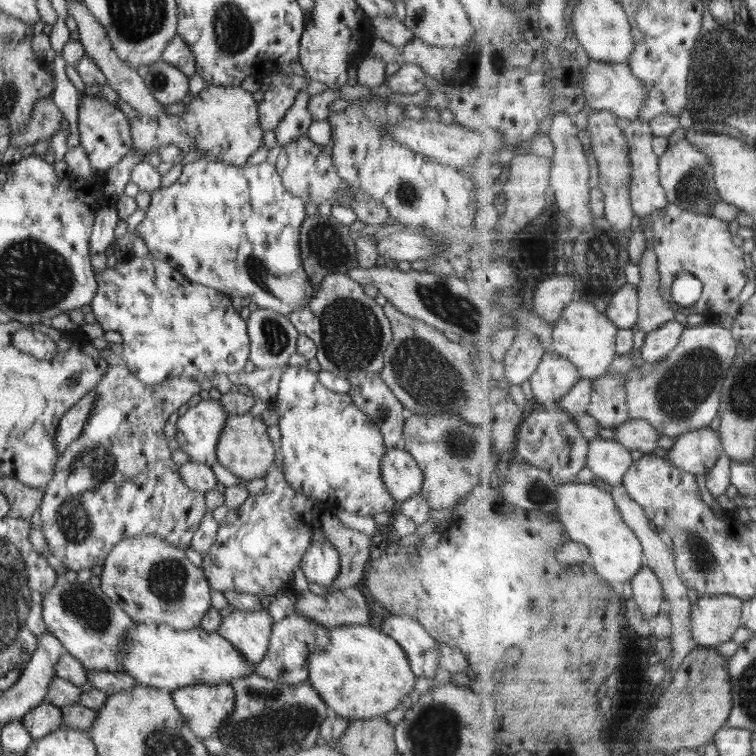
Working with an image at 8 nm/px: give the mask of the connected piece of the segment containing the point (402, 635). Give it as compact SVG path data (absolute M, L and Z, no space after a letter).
M388 616L380 629L399 642L408 657L412 672L417 677L434 677L440 666L439 642L419 622L406 616Z

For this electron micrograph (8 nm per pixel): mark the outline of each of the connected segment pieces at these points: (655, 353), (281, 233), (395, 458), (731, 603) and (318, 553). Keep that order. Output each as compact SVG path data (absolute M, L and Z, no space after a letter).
M680 320L666 323L662 328L648 333L646 343L642 347L642 356L646 361L660 362L666 360L682 342L682 337L688 329L687 324Z
M212 158L194 160L182 167L174 184L152 191L151 196L146 216L135 229L156 260L167 262L192 282L209 286L231 298L247 298L258 307L270 306L258 300L264 296L266 300L280 300L278 292L266 292L270 276L290 276L296 272L300 284L304 280L304 286L310 288L313 296L313 286L304 276L298 243L300 225L307 218L306 206L301 198L286 190L275 164L265 161L234 166Z
M402 447L387 449L380 463L380 474L382 482L398 504L419 494L423 487L420 468L409 452Z
M701 594L693 610L694 636L700 645L717 647L730 642L743 623L743 609L747 601L736 595Z
M330 542L310 545L299 566L304 571L308 583L322 584L329 589L335 588L341 564L338 550Z

